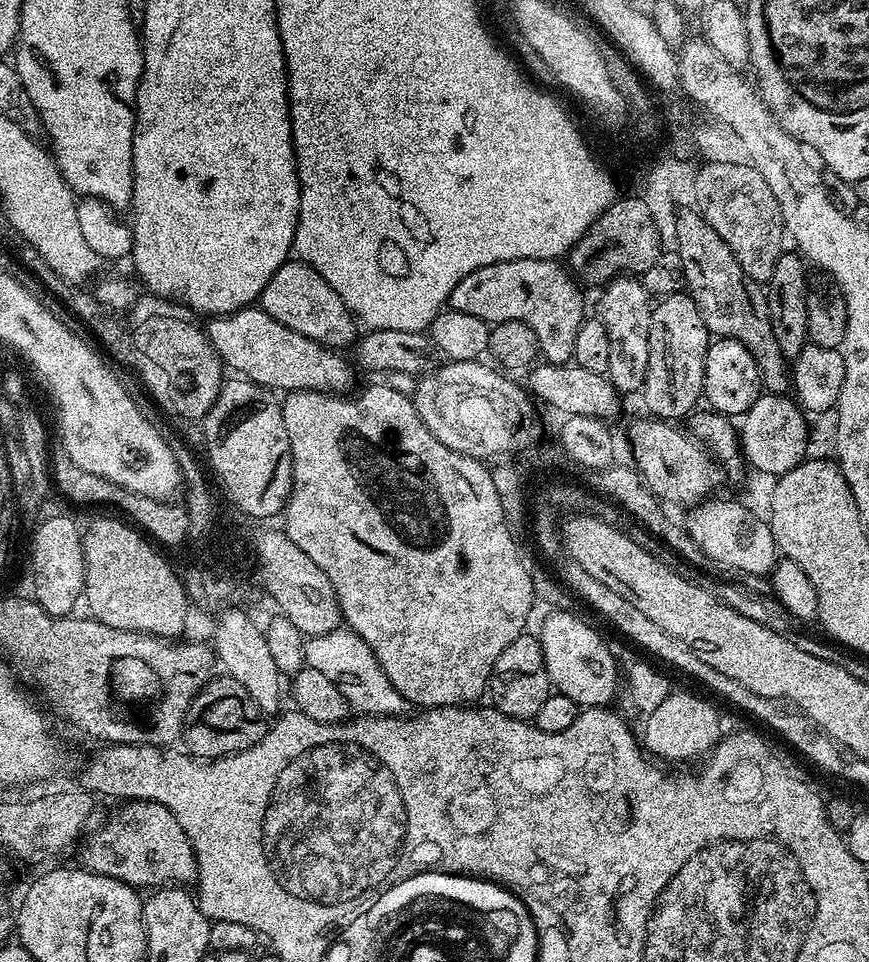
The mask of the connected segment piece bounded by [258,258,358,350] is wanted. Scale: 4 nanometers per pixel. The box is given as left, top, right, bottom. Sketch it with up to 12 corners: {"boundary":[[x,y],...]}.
{"boundary":[[274,270],[258,304],[270,318],[344,350],[358,324],[318,270]]}

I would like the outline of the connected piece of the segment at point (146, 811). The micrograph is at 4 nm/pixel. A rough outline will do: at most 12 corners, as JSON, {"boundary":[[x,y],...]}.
{"boundary":[[130,800],[83,837],[79,863],[137,890],[191,885],[172,811]]}

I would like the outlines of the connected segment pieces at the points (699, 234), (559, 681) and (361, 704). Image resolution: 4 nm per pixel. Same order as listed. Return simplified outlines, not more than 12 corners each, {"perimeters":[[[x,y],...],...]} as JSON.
{"perimeters":[[[696,210],[677,215],[683,287],[709,333],[742,342],[772,394],[790,364],[765,289]],[[573,612],[538,624],[551,687],[611,705],[616,660]],[[358,634],[304,641],[304,664],[364,714],[399,716],[402,693]]]}

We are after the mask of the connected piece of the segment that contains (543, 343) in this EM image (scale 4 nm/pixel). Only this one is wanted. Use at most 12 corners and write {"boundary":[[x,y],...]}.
{"boundary":[[559,259],[466,274],[451,311],[521,320],[549,364],[572,360],[584,296]]}

